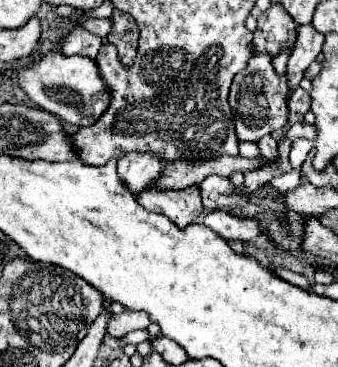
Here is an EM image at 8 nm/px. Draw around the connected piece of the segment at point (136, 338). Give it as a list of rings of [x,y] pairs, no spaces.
[[[135,331],[135,333],[129,333],[127,337],[121,339],[121,345],[127,345],[127,343],[133,343],[133,345],[139,345],[143,341],[149,341],[153,343],[153,339],[149,339],[149,331]]]

